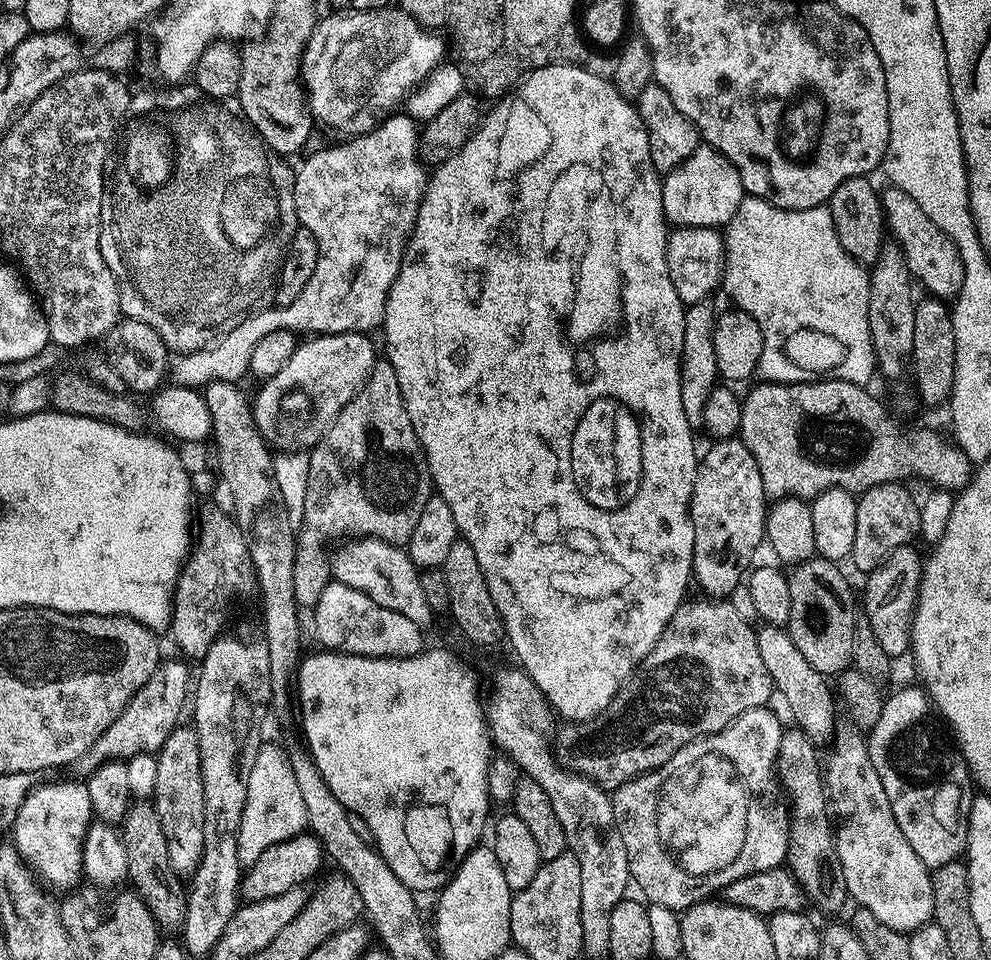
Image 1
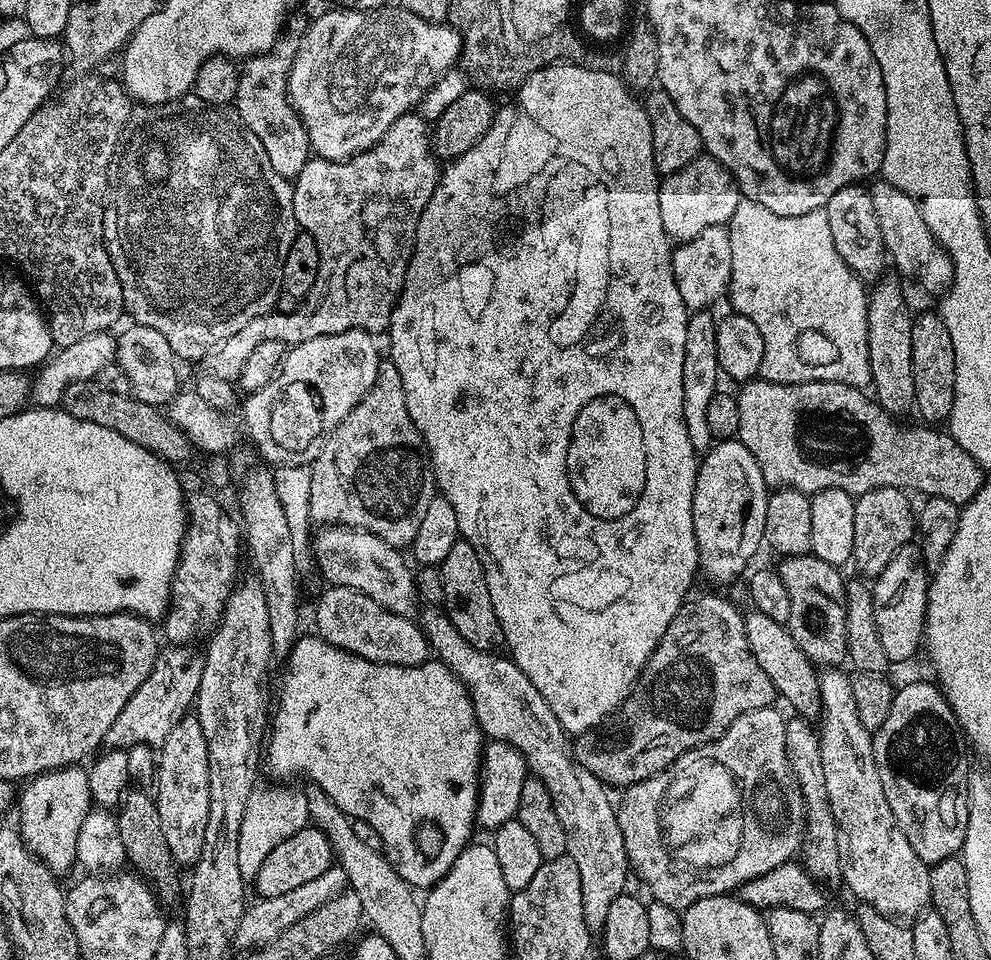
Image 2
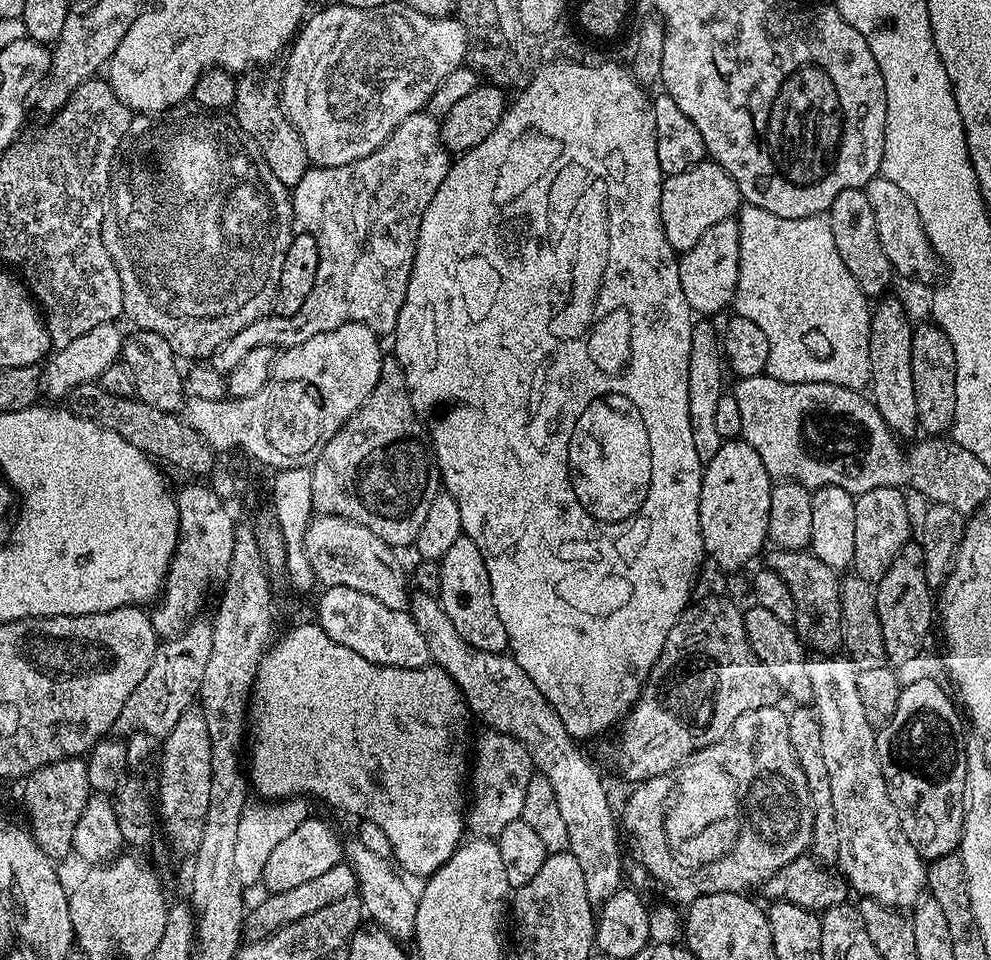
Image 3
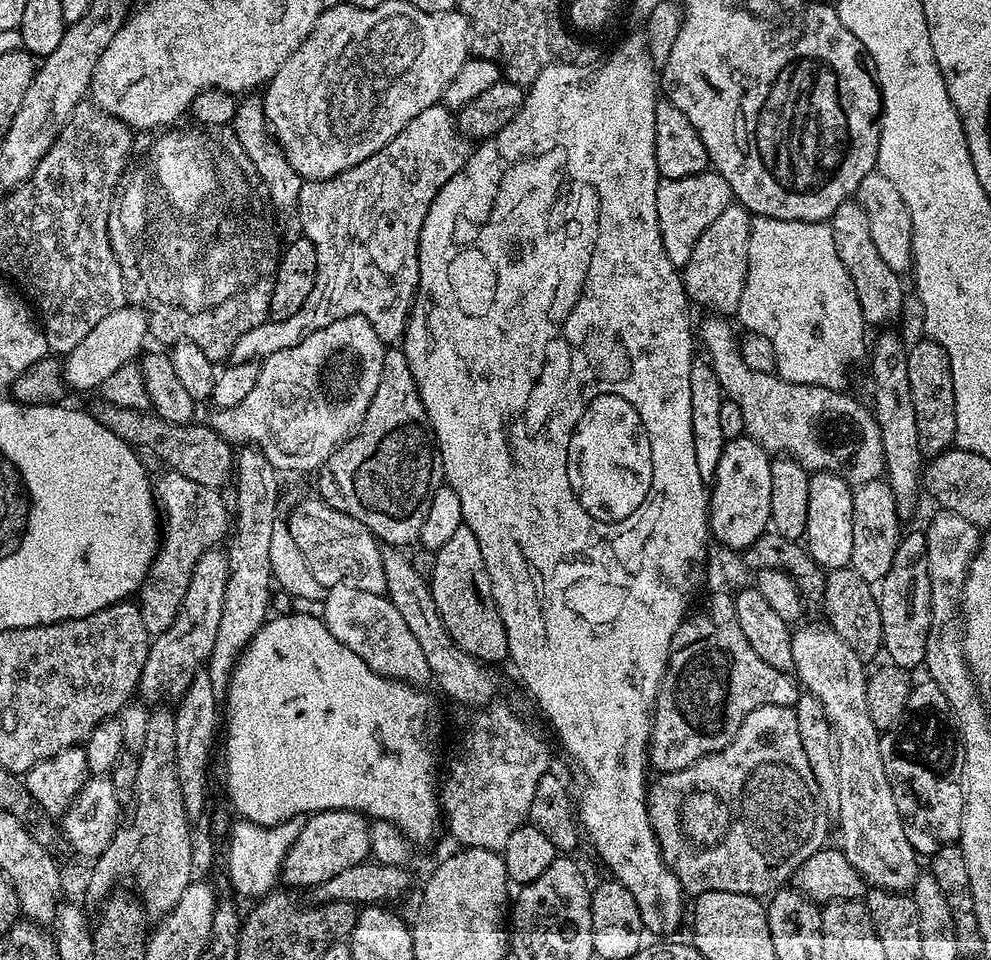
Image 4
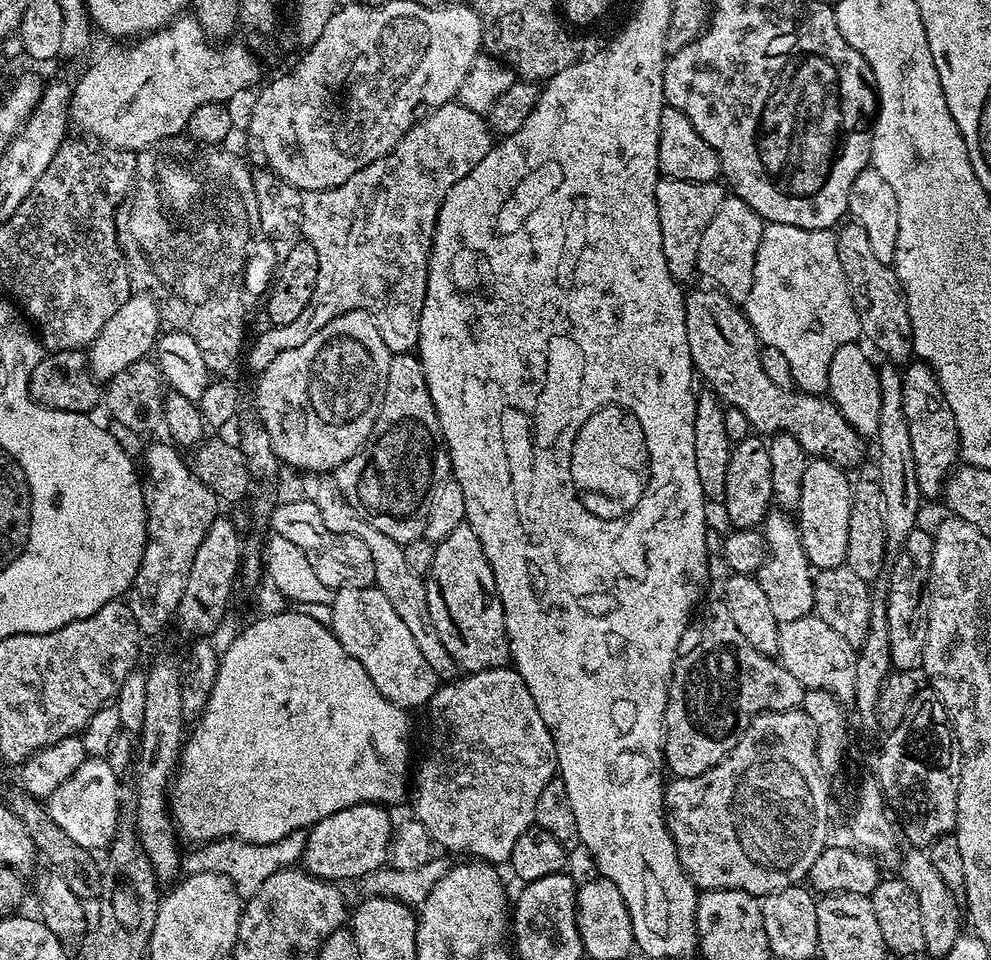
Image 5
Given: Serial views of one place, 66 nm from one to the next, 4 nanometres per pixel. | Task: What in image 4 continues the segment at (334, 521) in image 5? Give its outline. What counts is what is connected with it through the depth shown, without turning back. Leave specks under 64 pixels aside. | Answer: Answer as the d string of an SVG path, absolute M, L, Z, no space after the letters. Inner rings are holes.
M396 546L385 547L382 551L382 566L386 570L386 595L398 614L406 621L406 627L418 646L422 646L422 655L432 671L431 679L440 683L440 688L452 700L461 700L472 706L487 706L497 699L496 676L489 665L475 660L470 654L462 651L448 636L442 618L438 614L438 606L434 606L432 585L418 570L414 570L411 559L403 556Z

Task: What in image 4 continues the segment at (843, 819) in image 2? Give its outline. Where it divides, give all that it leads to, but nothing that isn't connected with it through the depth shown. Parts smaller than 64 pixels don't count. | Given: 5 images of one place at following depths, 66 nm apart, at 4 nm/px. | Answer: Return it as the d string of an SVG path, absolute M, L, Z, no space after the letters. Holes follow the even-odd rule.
M828 626L800 628L792 633L792 668L794 676L814 698L822 702L828 724L834 733L838 802L834 815L840 819L838 847L850 858L850 866L862 874L873 888L907 893L922 871L918 853L910 846L898 806L894 806L894 790L886 778L880 753L882 733L870 722L866 710L866 664Z

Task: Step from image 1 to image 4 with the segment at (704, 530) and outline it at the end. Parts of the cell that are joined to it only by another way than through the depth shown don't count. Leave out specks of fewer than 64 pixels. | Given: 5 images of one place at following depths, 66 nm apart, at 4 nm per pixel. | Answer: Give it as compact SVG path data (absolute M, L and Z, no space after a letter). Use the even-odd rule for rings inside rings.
M746 434L725 441L709 493L709 531L715 541L742 552L767 531L771 523L771 461L765 448Z

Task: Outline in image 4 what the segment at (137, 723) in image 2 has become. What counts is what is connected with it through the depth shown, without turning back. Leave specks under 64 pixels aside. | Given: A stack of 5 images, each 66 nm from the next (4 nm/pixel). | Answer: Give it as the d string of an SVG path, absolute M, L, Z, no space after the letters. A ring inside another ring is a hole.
M220 546L206 550L190 574L190 582L174 622L167 625L148 645L146 666L140 675L138 689L141 701L152 706L161 702L175 702L184 693L186 686L190 686L197 672L201 671L202 665L214 650L214 638L218 638L222 602L226 602L226 582L229 578L227 551Z

